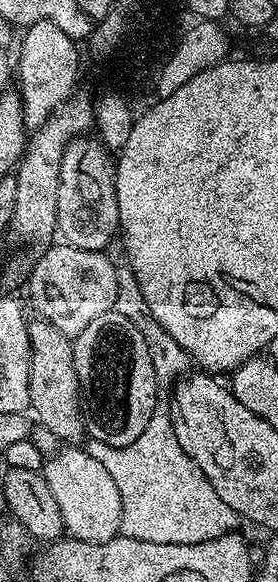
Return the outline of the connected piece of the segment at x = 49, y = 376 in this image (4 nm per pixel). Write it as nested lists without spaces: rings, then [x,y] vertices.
[[[34,319],[26,326],[30,336],[30,366],[28,367],[28,395],[30,396],[29,412],[34,413],[33,420],[39,425],[48,427],[60,443],[66,441],[81,442],[87,436],[86,423],[82,419],[82,403],[78,396],[78,380],[74,370],[74,347],[71,338],[60,332],[52,323]]]

